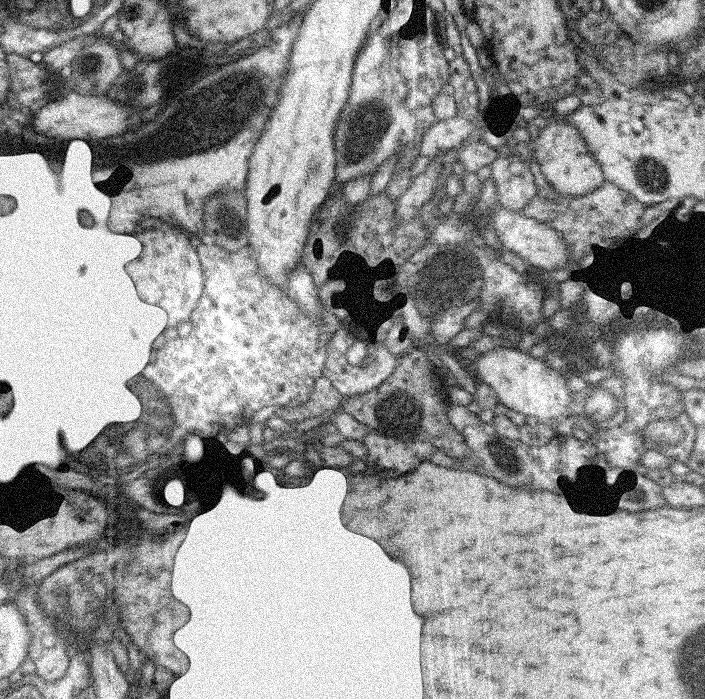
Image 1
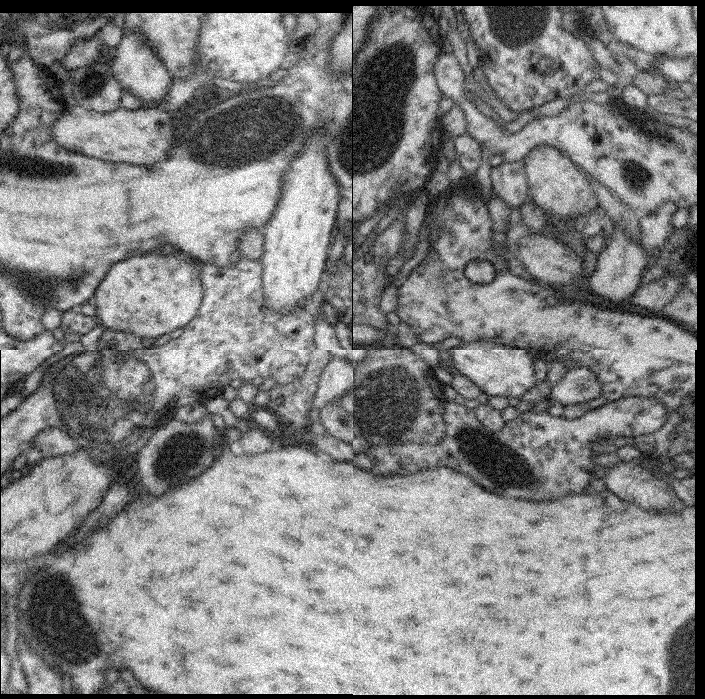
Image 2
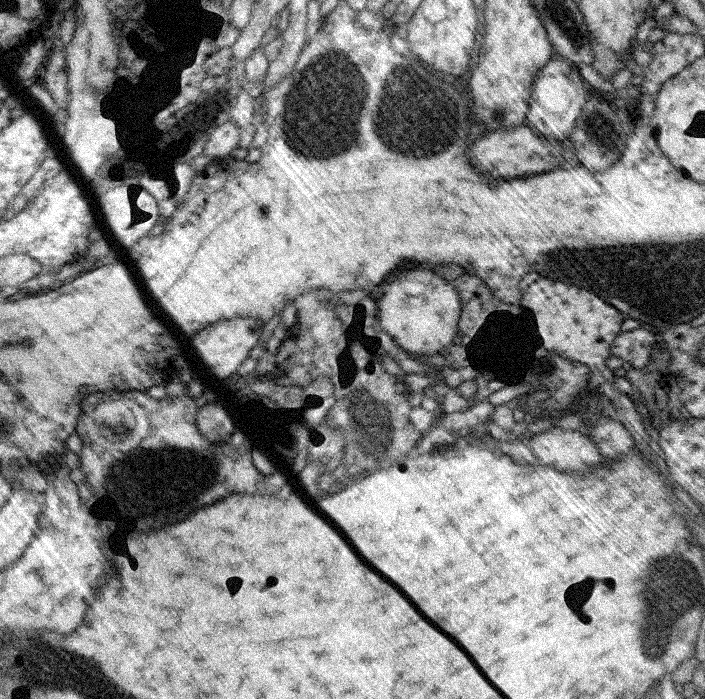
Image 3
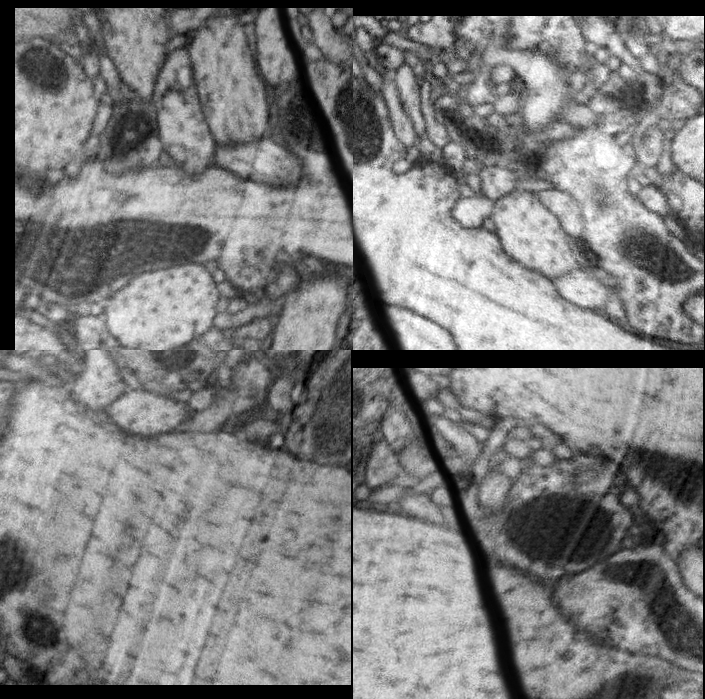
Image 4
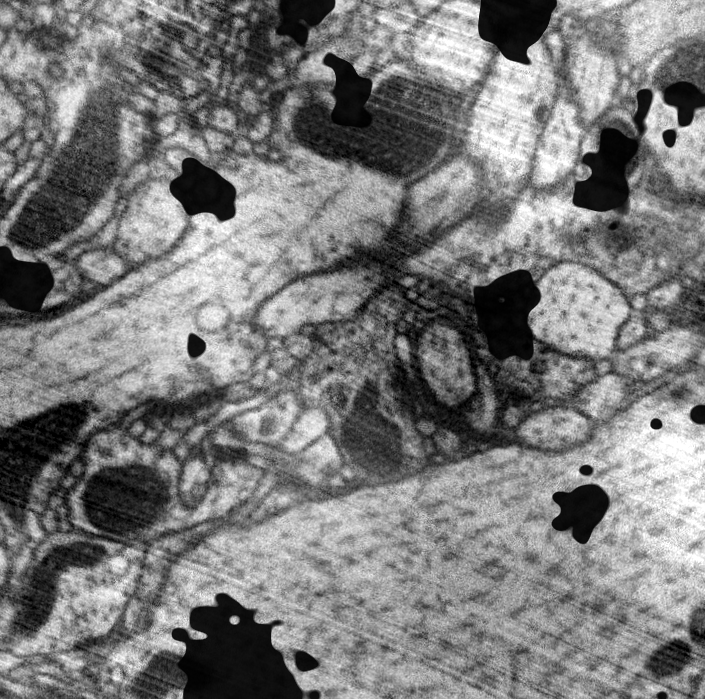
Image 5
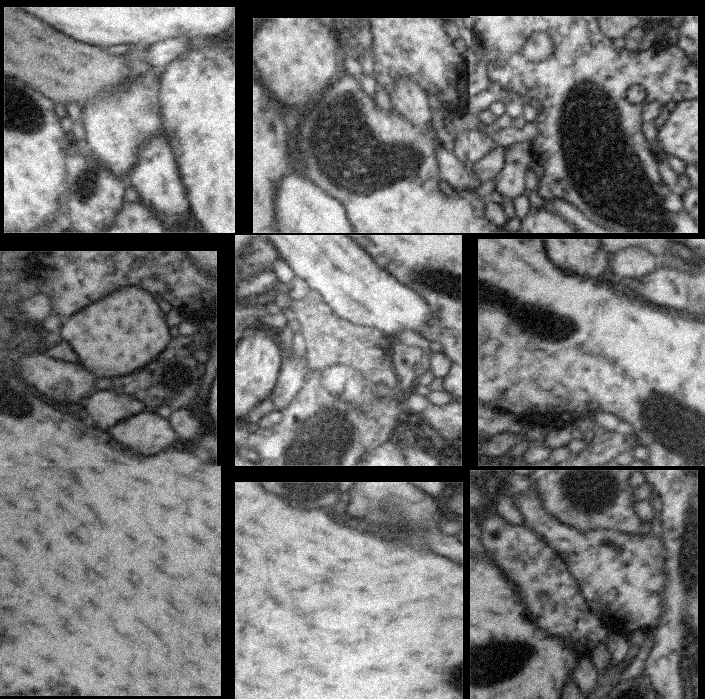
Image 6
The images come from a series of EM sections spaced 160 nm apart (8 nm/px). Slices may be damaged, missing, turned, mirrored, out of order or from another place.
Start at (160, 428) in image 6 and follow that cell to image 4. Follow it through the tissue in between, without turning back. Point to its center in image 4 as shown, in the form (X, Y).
(143, 413)

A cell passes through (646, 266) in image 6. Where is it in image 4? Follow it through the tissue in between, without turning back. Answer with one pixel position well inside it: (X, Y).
(585, 290)

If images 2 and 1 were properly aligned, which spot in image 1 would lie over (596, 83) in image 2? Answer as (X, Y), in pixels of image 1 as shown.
(614, 86)

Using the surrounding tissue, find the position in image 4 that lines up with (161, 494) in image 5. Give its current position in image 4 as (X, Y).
(528, 522)

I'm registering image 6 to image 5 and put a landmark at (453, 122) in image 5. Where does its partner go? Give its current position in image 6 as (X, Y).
(292, 129)

